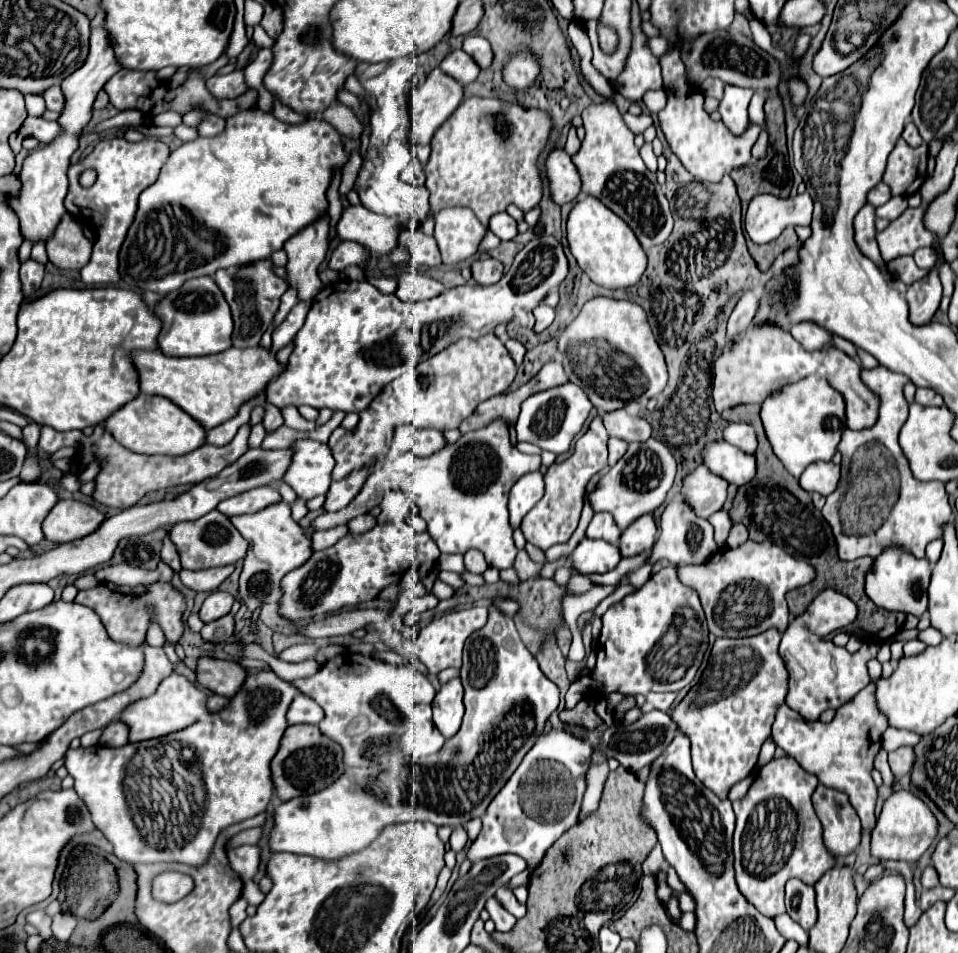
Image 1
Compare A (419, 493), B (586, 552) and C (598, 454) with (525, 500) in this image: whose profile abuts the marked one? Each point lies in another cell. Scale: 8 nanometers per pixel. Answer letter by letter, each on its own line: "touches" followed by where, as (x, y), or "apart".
A: touches (509, 496)
B: apart
C: touches (537, 502)

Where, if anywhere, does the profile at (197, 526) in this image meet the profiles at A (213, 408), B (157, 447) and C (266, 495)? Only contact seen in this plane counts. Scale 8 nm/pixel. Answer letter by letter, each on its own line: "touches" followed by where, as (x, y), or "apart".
A: apart
B: apart
C: touches (223, 513)

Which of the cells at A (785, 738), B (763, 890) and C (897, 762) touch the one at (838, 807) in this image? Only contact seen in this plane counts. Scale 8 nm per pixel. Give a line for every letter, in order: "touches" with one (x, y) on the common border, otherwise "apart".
A: touches (848, 800)
B: touches (821, 825)
C: apart

